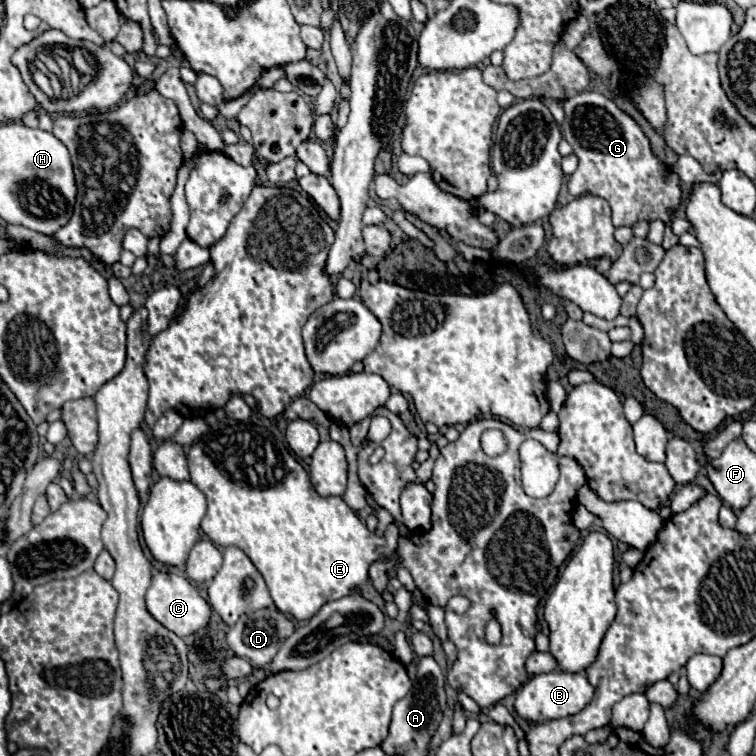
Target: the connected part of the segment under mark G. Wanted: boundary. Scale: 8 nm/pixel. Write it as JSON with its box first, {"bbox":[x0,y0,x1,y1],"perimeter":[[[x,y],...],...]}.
{"bbox":[562,92,680,226],"perimeter":[[[580,92],[568,100],[564,100],[564,124],[562,124],[564,140],[574,148],[574,154],[578,156],[578,168],[570,176],[568,192],[570,196],[578,198],[586,192],[592,196],[604,198],[612,208],[612,224],[614,226],[634,226],[638,220],[664,220],[668,224],[668,208],[676,208],[680,204],[680,186],[678,178],[674,174],[674,180],[670,172],[660,164],[660,160],[652,154],[648,138],[642,134],[640,126],[626,116],[618,106],[602,96],[600,92]]]}

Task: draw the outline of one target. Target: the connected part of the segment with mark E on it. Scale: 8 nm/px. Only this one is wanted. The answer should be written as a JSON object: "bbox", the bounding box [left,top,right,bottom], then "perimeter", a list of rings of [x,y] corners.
{"bbox":[188,420,400,622],"perimeter":[[[238,420],[220,422],[190,448],[188,468],[190,482],[194,482],[208,500],[208,512],[202,520],[204,534],[216,546],[240,548],[264,576],[276,608],[298,622],[316,616],[326,602],[340,600],[352,590],[362,590],[370,580],[368,568],[376,560],[388,560],[398,548],[400,530],[394,522],[382,536],[368,534],[356,512],[352,512],[342,498],[322,498],[312,490],[306,470],[264,426]]]}

